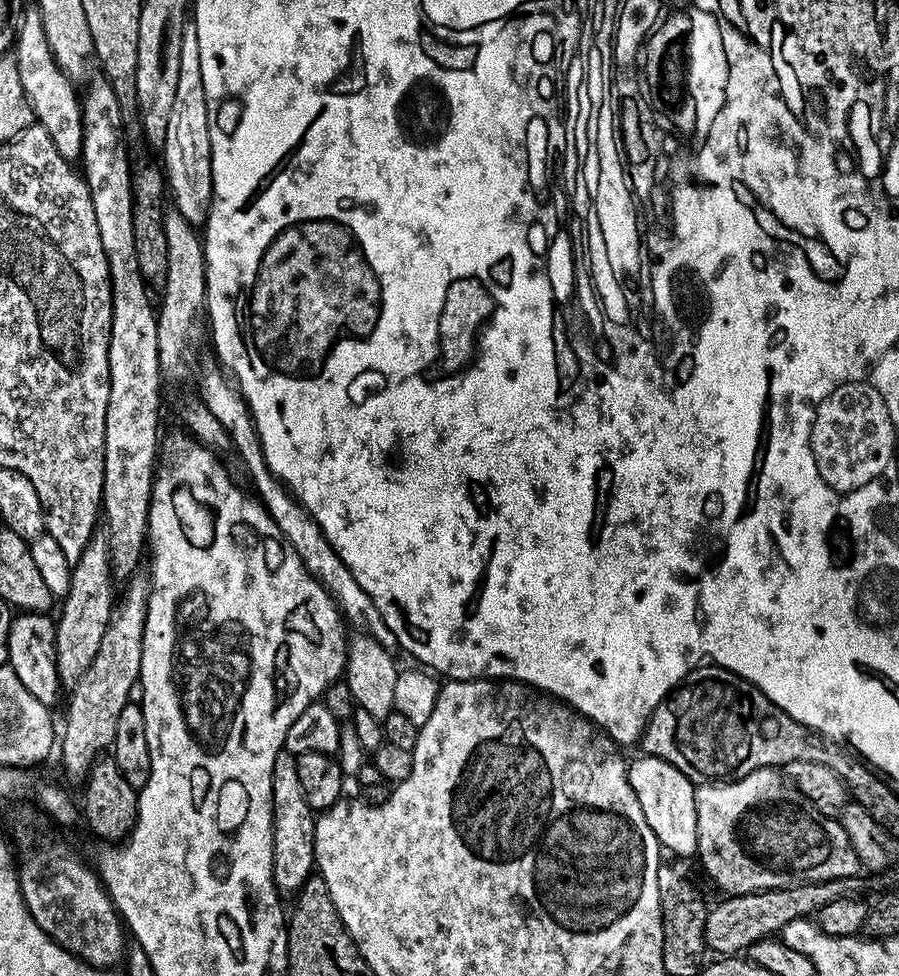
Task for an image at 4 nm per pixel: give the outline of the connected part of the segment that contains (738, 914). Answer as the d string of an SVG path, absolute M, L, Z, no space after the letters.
M855 879L822 880L818 884L795 884L789 888L775 888L772 891L751 892L748 895L728 896L724 901L709 909L706 930L704 931L705 947L715 955L731 957L749 949L757 941L767 939L790 922L811 917L826 902L855 893Z

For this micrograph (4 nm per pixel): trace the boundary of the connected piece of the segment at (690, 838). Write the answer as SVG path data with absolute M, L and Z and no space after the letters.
M643 754L637 755L636 761L628 764L628 781L646 814L646 826L654 830L661 849L673 852L676 856L697 855L698 812L694 806L696 785L682 770L670 766L663 758L654 758Z

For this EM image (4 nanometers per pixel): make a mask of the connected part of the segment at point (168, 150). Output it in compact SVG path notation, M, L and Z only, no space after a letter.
M185 27L184 37L182 38L182 52L178 54L178 87L175 88L174 103L170 109L170 119L166 126L166 138L164 139L164 147L162 149L162 169L166 177L166 188L170 193L170 200L174 203L175 211L182 214L182 218L186 218L186 222L190 222L193 226L203 225L204 221L208 219L208 211L212 205L212 155L210 154L210 122L208 121L208 111L206 110L206 92L202 90L202 62L198 58L198 38L196 37L195 27Z

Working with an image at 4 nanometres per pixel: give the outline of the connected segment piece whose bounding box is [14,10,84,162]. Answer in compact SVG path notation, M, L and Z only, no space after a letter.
M29 10L20 24L20 33L14 36L14 59L18 66L18 78L22 78L22 90L32 107L32 115L54 138L58 154L70 162L84 151L84 118L82 102L75 92L73 81L58 66L50 46L46 42L46 30L40 21L40 14Z

